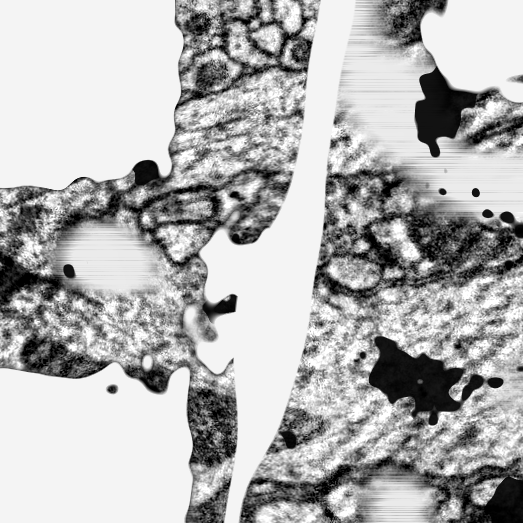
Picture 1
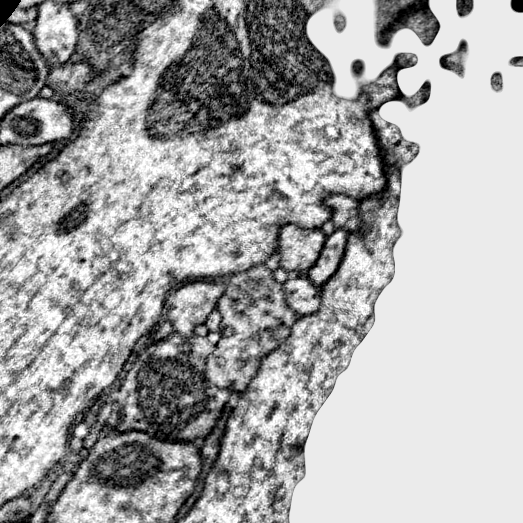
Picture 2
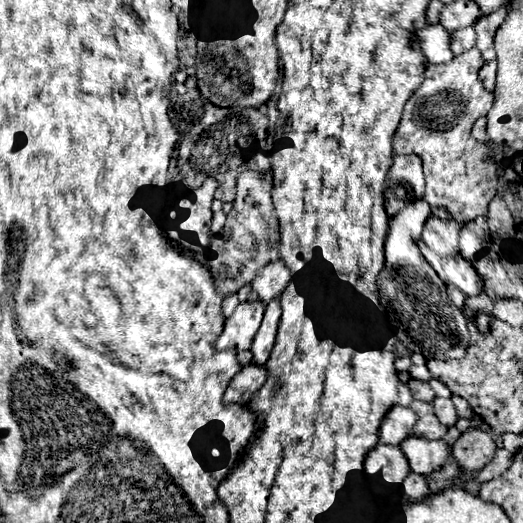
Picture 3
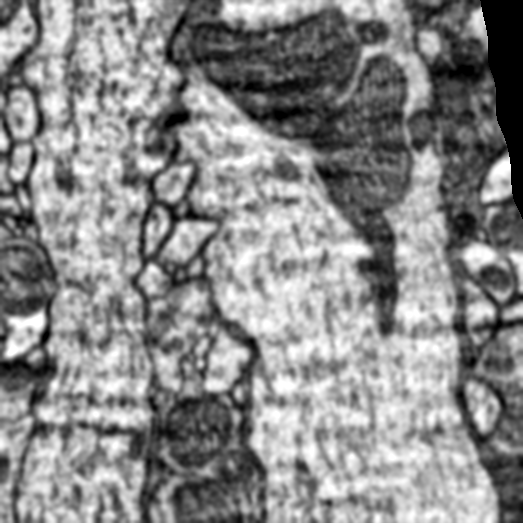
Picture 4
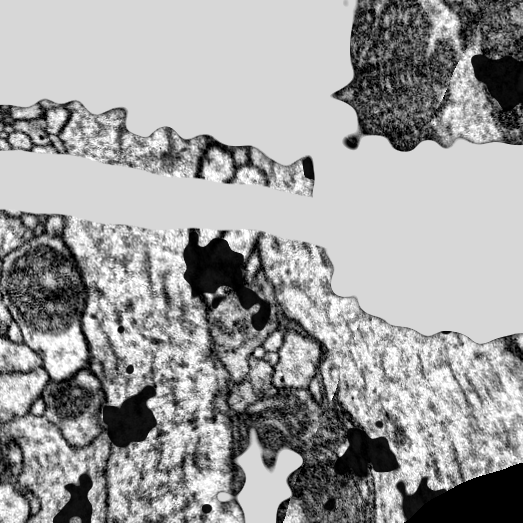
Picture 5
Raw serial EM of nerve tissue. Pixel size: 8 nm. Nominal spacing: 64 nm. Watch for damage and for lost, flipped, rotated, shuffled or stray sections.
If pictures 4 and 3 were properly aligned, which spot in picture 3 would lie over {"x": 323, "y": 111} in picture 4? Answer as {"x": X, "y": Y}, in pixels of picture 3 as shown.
{"x": 95, "y": 457}

